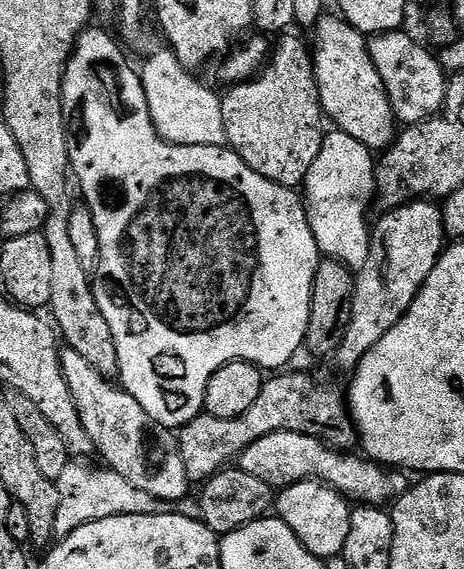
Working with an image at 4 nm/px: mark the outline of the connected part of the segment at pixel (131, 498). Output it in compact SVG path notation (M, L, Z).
M72 461L56 480L59 503L54 534L58 539L68 537L73 531L80 529L80 525L88 525L92 521L104 521L104 517L167 514L167 503L144 493L144 489L136 489L136 485L129 483L125 477L120 477L120 473L111 471L105 465L94 468L88 464L86 461Z

